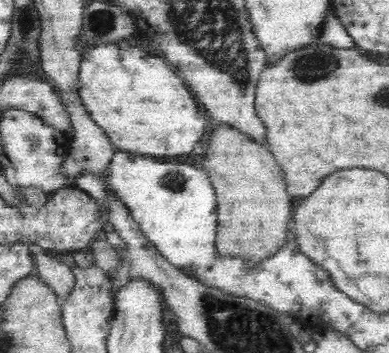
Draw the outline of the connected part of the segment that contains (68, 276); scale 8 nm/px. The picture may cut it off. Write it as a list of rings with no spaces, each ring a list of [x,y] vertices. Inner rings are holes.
[[[27,245],[29,252],[33,256],[33,274],[45,285],[48,285],[57,296],[59,305],[67,301],[71,291],[75,289],[75,274],[73,269],[63,262],[52,258],[37,245]]]

